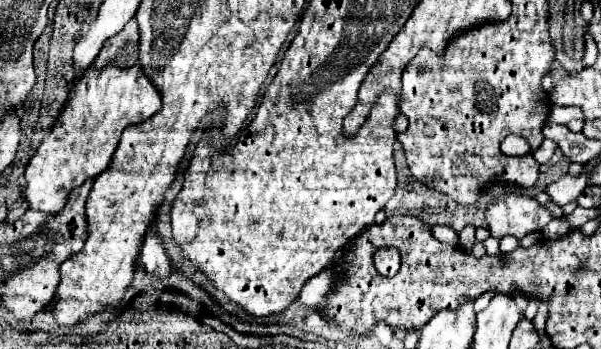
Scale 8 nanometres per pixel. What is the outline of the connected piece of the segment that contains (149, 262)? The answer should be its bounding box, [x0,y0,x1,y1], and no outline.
[141,228,171,276]

